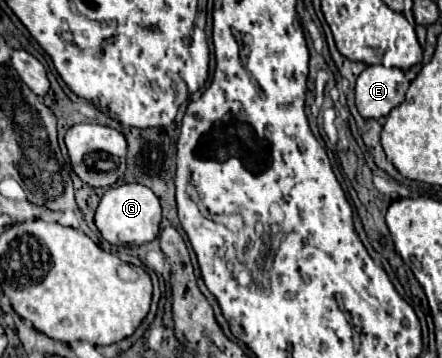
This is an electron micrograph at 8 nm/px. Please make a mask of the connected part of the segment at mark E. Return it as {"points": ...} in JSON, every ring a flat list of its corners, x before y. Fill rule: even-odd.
{"points":[[368,66,356,80,356,108,364,118,384,118,404,102,410,82,398,68]]}

